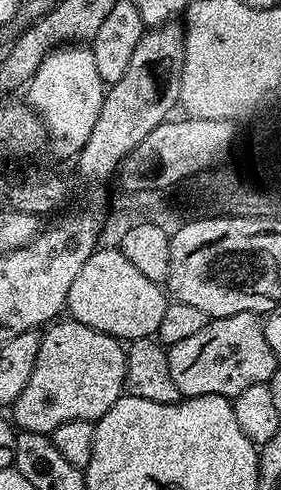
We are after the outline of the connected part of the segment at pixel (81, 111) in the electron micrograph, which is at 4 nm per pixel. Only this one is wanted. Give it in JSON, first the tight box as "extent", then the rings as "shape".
{"extent":[26,44,105,159],"shape":[[[62,44],[49,51],[26,86],[28,106],[36,111],[42,126],[61,159],[76,158],[90,139],[105,100],[105,84],[99,77],[92,48],[82,44]]]}

